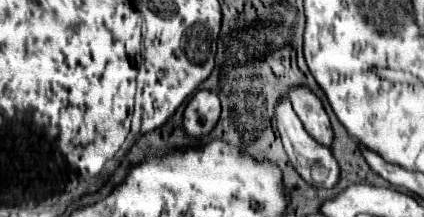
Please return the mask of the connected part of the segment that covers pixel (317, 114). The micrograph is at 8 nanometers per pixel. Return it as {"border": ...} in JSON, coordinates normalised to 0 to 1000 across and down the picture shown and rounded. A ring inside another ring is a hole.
{"border":[[[689,392],[684,401],[684,447],[689,447],[689,493],[712,558],[717,594],[759,668],[778,668],[783,650],[783,594],[774,530],[755,475],[755,456],[717,392]]]}

